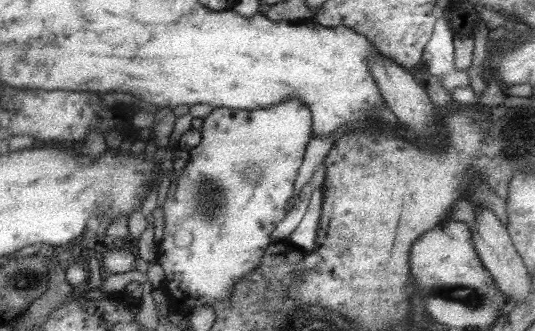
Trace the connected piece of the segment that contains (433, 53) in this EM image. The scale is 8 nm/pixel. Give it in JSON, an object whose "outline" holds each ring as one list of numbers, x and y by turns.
{"outline":[[439,16,433,26,433,34,422,53,420,64,428,74,440,77,441,85,447,92,469,84,466,72,458,72,454,68,452,35,446,18]]}

